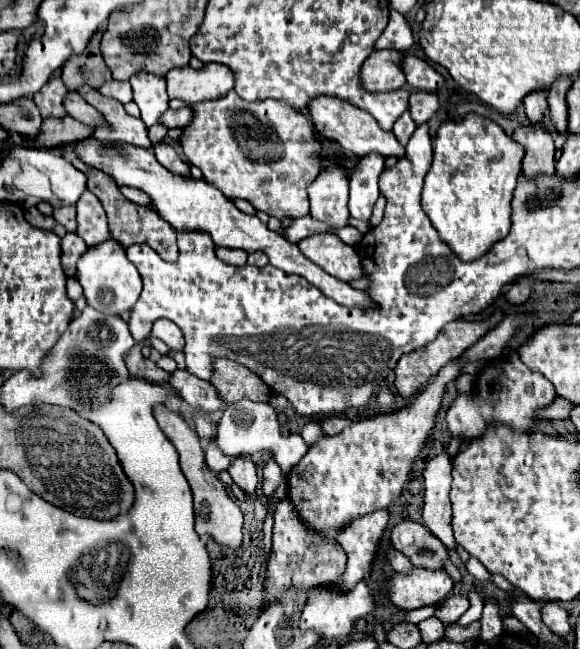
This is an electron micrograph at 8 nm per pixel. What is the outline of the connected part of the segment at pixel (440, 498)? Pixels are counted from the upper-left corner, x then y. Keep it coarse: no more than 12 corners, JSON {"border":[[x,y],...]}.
{"border":[[448,453],[424,469],[422,521],[456,551],[450,527]]}

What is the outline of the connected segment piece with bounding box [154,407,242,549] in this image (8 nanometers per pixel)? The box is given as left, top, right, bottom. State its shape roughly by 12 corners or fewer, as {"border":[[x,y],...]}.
{"border":[[168,407],[154,417],[180,453],[196,533],[242,545],[242,511],[204,461],[192,425]]}

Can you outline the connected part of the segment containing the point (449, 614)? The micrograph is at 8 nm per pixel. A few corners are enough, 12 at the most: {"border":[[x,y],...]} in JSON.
{"border":[[452,595],[436,611],[442,623],[454,623],[470,609],[463,595]]}

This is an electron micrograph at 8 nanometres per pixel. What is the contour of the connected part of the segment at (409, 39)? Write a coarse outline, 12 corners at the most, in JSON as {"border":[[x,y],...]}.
{"border":[[390,9],[384,37],[376,49],[408,51],[414,45],[410,23]]}

